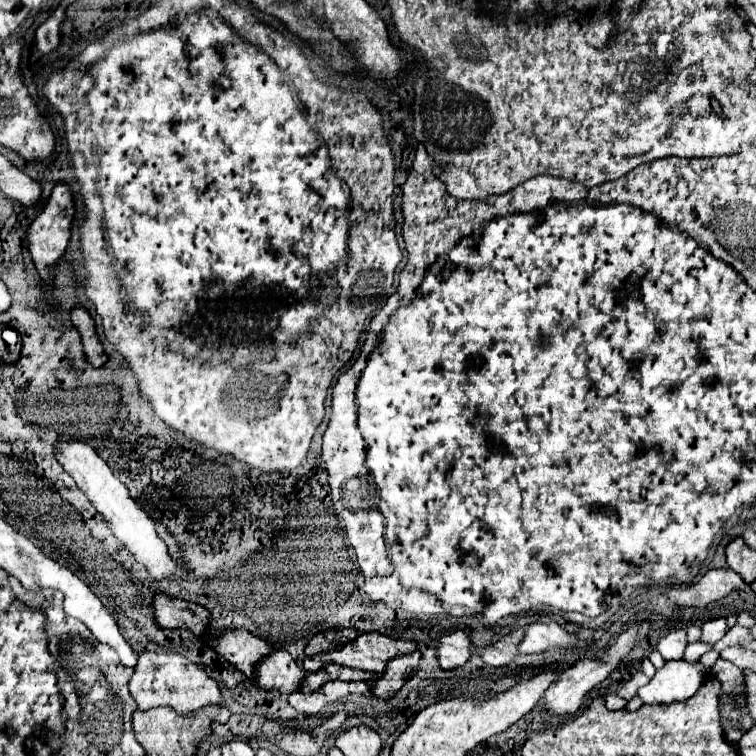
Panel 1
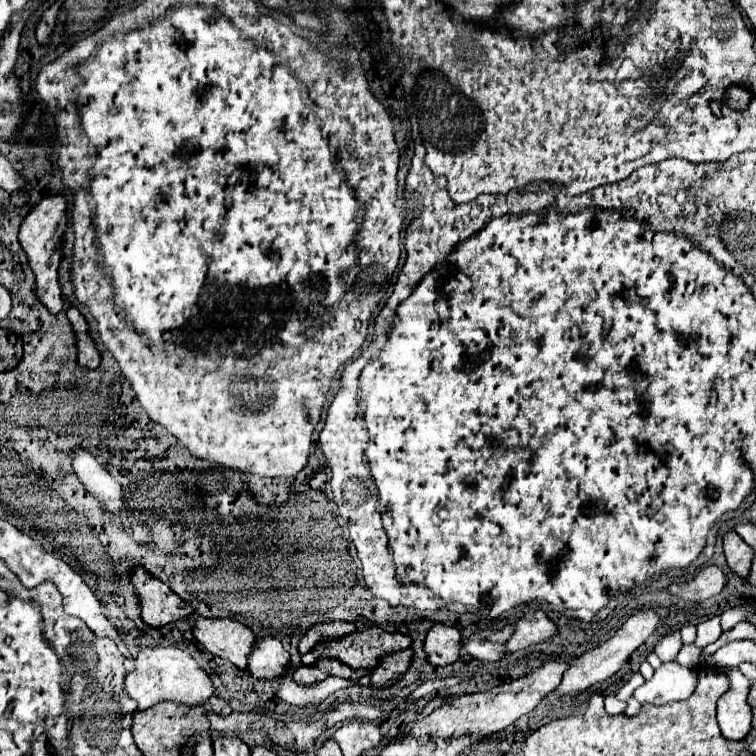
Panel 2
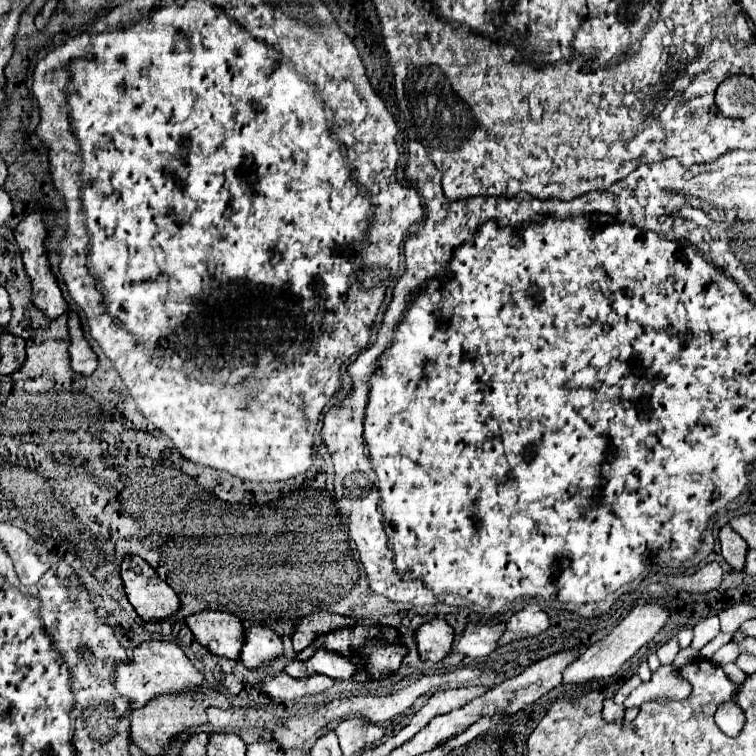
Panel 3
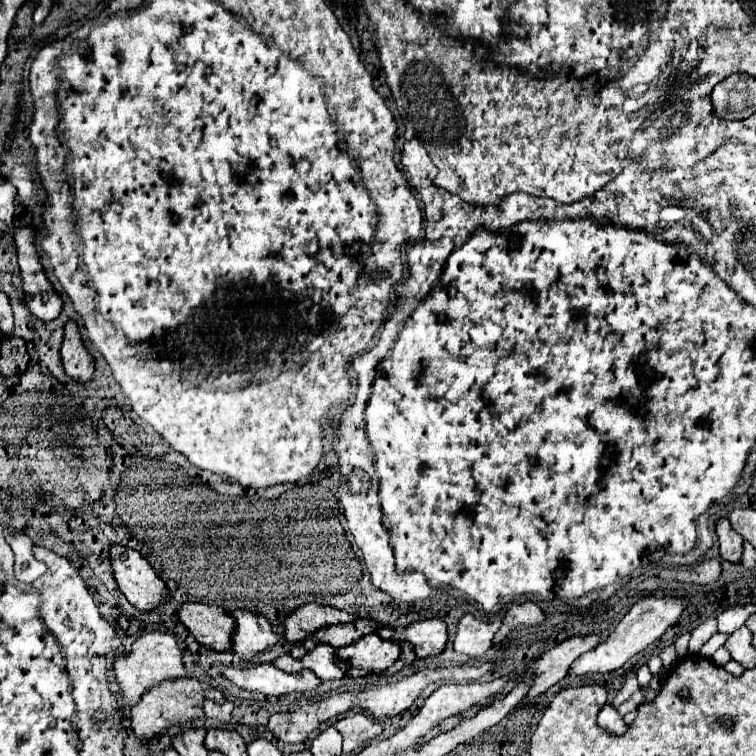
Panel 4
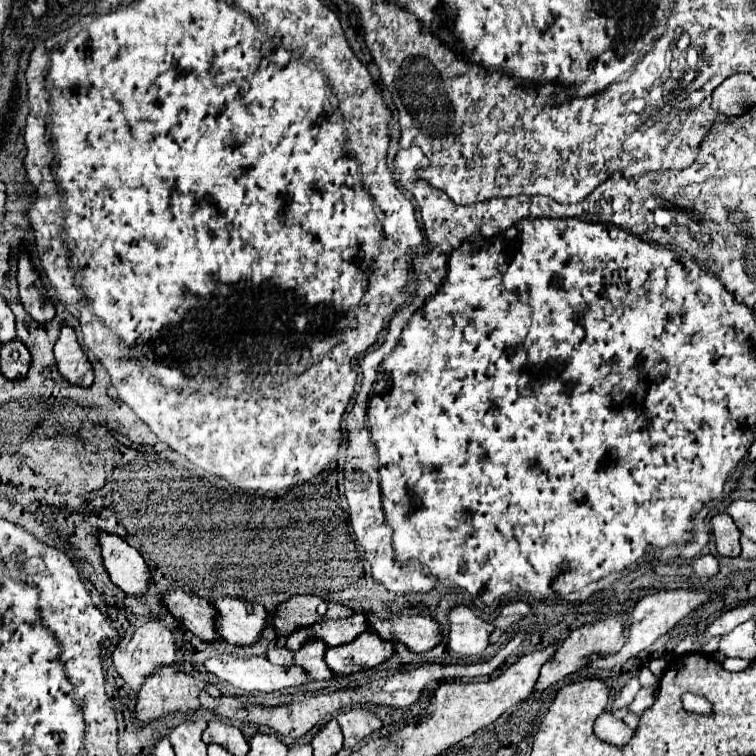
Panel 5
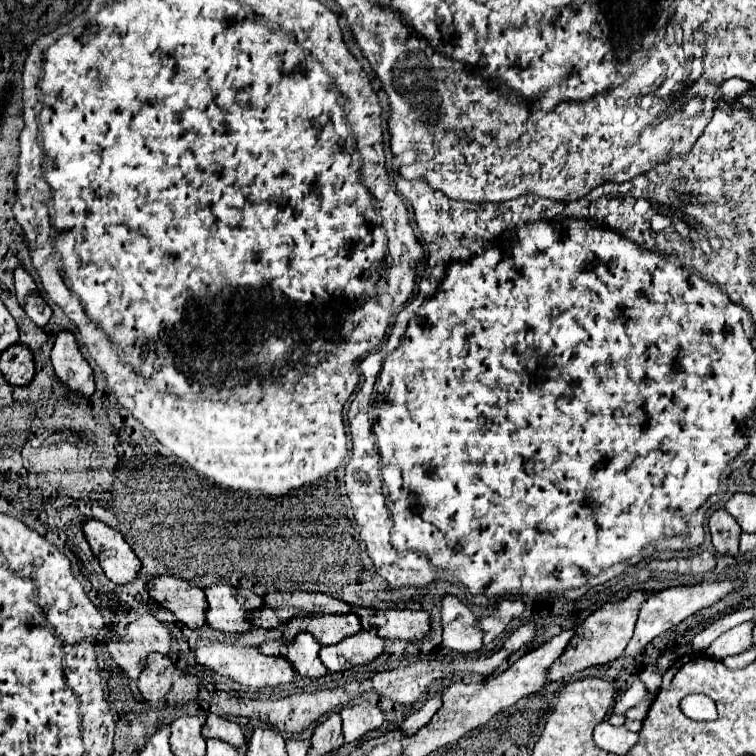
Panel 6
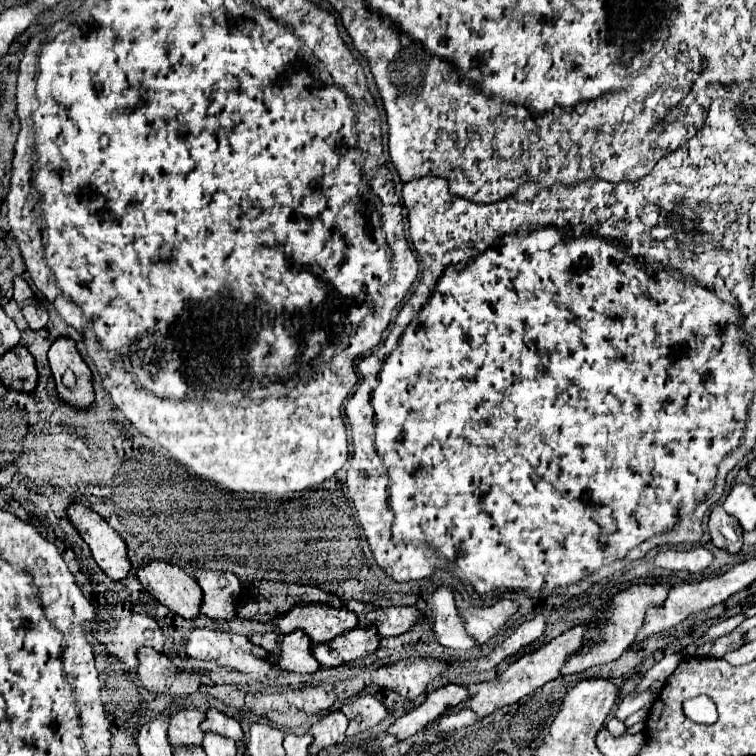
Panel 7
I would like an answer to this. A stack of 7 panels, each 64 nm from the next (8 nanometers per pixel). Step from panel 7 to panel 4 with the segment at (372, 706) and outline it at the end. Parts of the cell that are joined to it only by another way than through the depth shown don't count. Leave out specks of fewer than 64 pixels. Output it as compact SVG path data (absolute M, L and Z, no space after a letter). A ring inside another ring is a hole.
M348 712L336 722L336 728L344 736L344 752L354 752L382 732L382 722L364 712Z

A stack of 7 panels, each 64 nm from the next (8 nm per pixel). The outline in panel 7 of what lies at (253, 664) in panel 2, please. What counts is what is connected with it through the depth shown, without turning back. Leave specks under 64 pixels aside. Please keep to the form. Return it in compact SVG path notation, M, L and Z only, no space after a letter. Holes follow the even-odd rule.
M194 570L196 582L200 584L204 596L200 612L210 618L234 618L236 616L236 600L244 594L240 580L232 572L218 570Z

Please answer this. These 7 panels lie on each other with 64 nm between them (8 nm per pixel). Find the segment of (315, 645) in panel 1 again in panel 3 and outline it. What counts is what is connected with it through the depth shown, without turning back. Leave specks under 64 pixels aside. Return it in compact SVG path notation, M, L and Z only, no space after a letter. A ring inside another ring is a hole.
M326 610L312 612L312 614L308 614L308 616L304 616L296 622L296 628L292 632L294 650L296 652L304 650L320 634L326 634L326 632L332 632L332 630L338 630L338 628L352 628L354 624L356 624L356 620L350 618L350 616L332 614L332 612L326 612Z

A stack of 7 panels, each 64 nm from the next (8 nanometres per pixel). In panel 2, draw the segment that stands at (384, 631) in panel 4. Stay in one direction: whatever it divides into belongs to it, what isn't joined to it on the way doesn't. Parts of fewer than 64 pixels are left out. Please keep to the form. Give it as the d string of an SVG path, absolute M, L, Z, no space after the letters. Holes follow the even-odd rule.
M442 622L434 624L424 640L424 652L430 664L444 666L456 662L460 658L460 632L458 628L450 628Z

